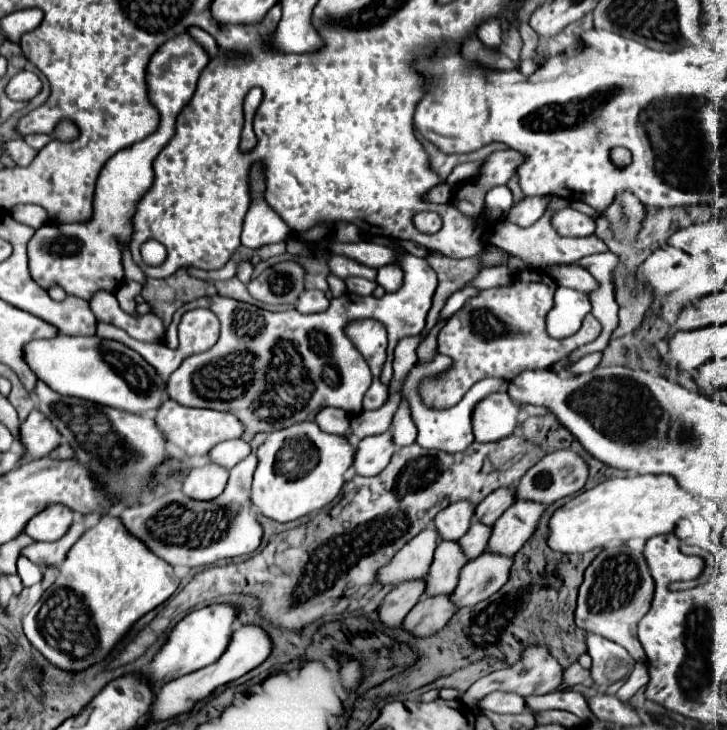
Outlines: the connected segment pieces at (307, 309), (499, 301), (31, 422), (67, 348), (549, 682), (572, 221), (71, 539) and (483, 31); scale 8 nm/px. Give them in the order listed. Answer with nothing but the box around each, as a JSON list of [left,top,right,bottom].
[[297,289,329,313],[419,267,603,409],[21,409,61,459],[25,337,167,415],[461,645,563,707],[551,207,595,237],[21,517,85,565],[477,19,503,51]]

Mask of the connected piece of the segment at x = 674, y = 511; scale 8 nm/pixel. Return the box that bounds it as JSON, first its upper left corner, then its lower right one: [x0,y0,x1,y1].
[547,475,695,553]

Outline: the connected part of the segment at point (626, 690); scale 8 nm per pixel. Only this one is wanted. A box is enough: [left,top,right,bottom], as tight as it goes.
[621,663,649,701]

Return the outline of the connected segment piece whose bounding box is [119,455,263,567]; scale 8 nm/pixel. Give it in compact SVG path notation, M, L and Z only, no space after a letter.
M249 455L229 471L229 481L223 493L211 501L187 499L183 491L167 491L135 507L119 511L123 525L137 535L157 557L173 567L203 567L221 559L251 555L263 539L263 525L251 503L251 477L257 457Z

